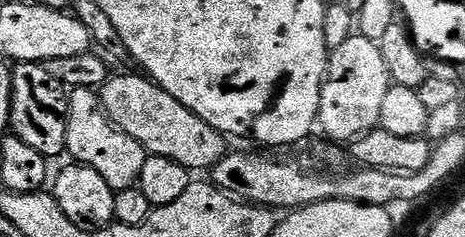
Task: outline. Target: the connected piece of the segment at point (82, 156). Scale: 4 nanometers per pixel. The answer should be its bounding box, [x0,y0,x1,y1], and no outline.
[66,89,149,190]

